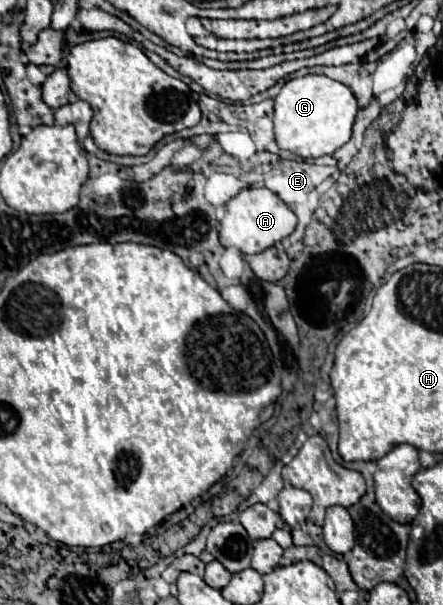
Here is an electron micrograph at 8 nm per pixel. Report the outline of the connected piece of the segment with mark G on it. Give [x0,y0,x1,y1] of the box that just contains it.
[275,74,357,158]

